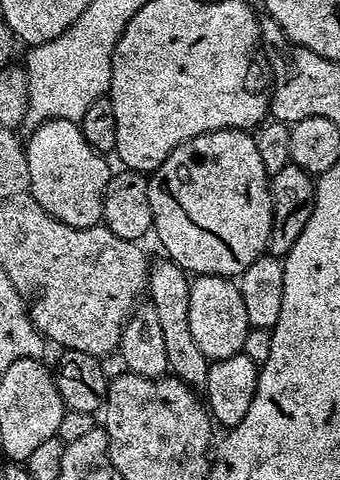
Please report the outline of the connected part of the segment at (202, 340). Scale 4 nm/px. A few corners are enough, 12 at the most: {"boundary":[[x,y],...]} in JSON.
{"boundary":[[194,276],[188,326],[213,362],[251,327],[237,283]]}

